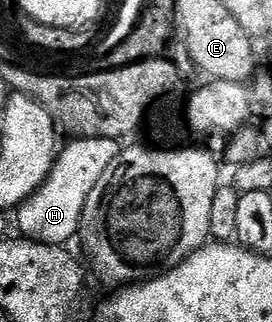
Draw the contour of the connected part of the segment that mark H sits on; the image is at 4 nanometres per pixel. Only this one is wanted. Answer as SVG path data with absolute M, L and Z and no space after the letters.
M108 137L76 138L65 149L63 147L47 180L17 209L19 233L46 245L67 245L68 240L79 233L86 200L106 169L117 159L121 149L119 139Z

